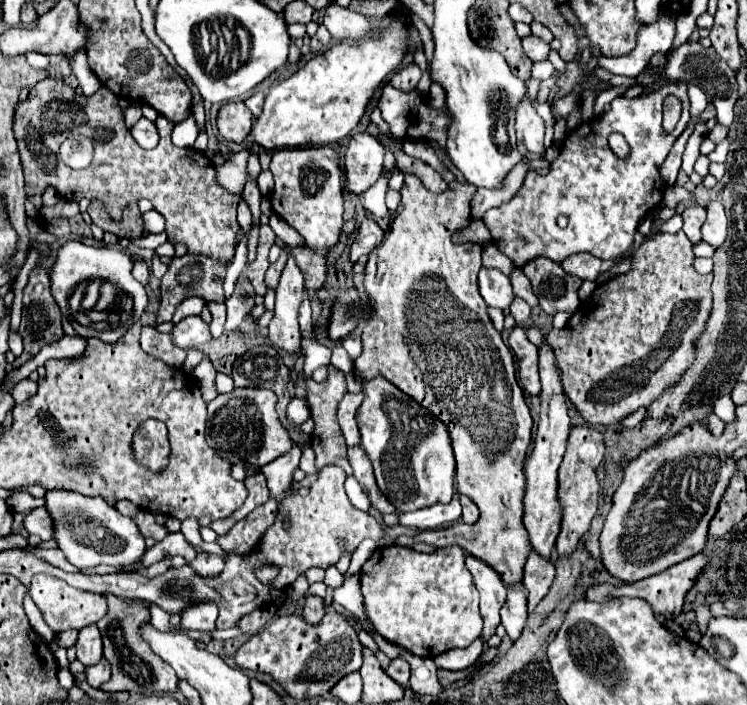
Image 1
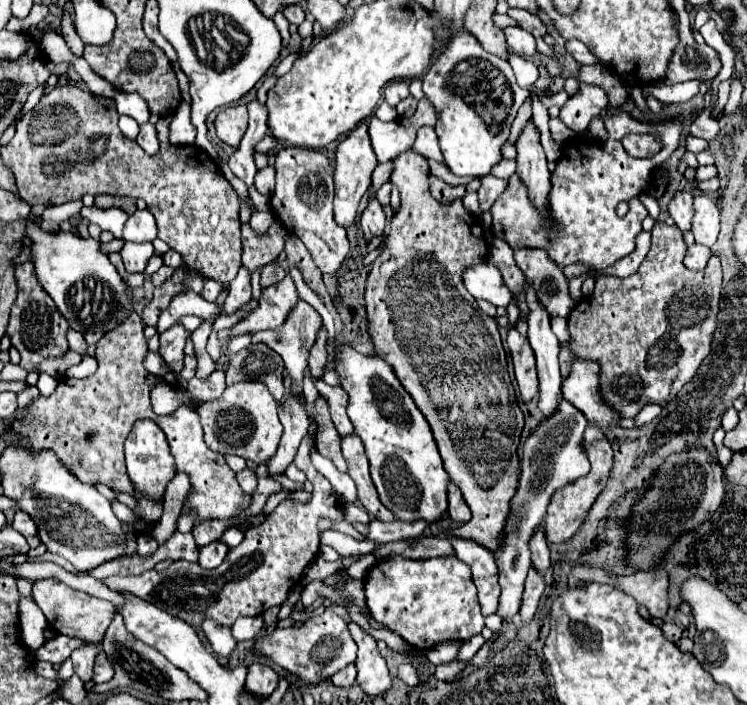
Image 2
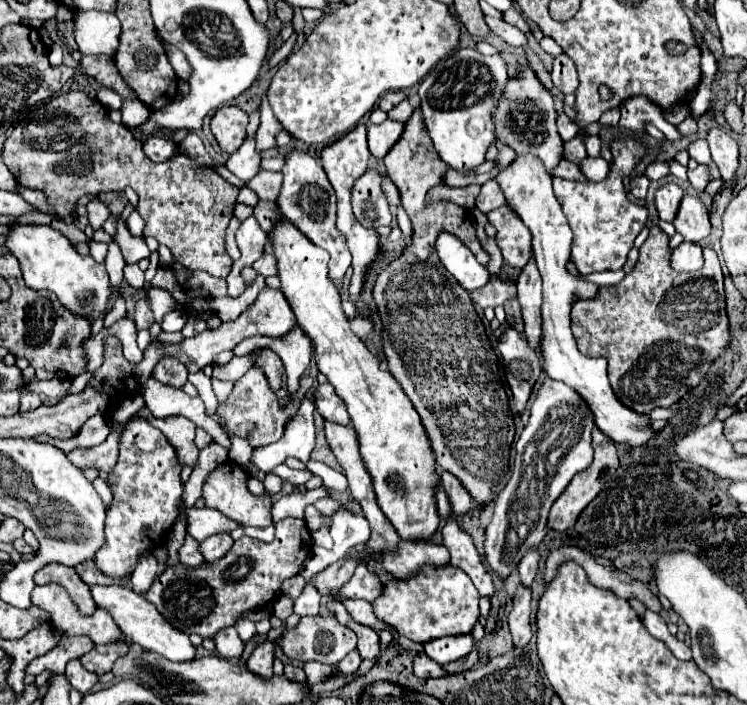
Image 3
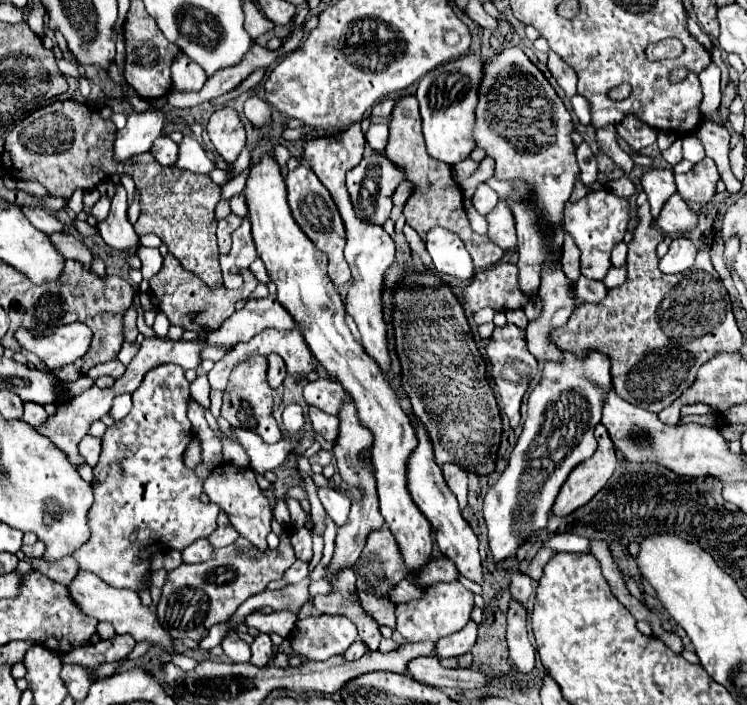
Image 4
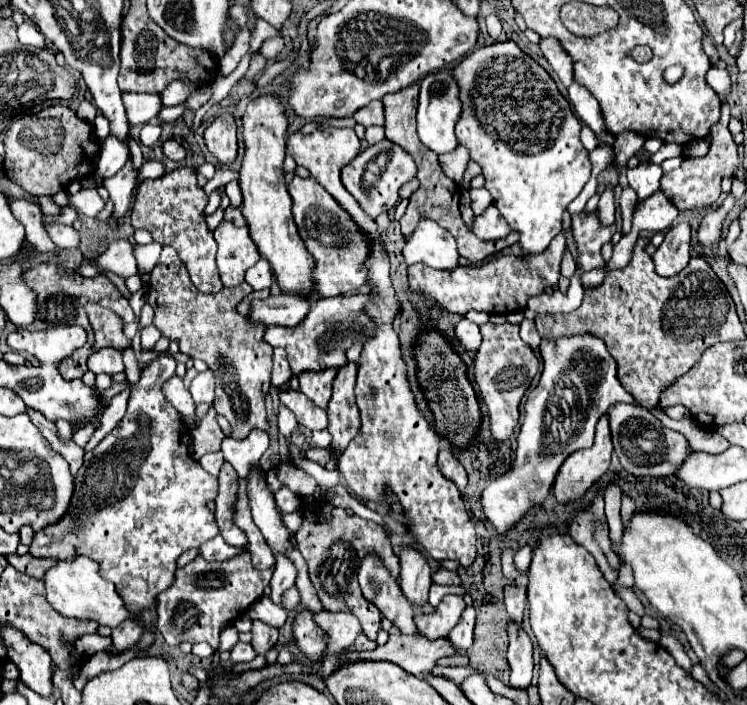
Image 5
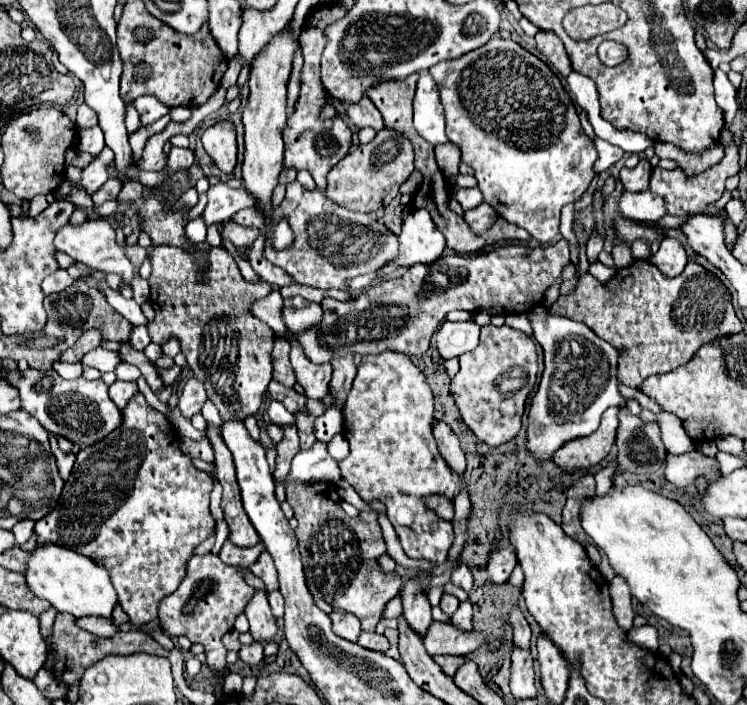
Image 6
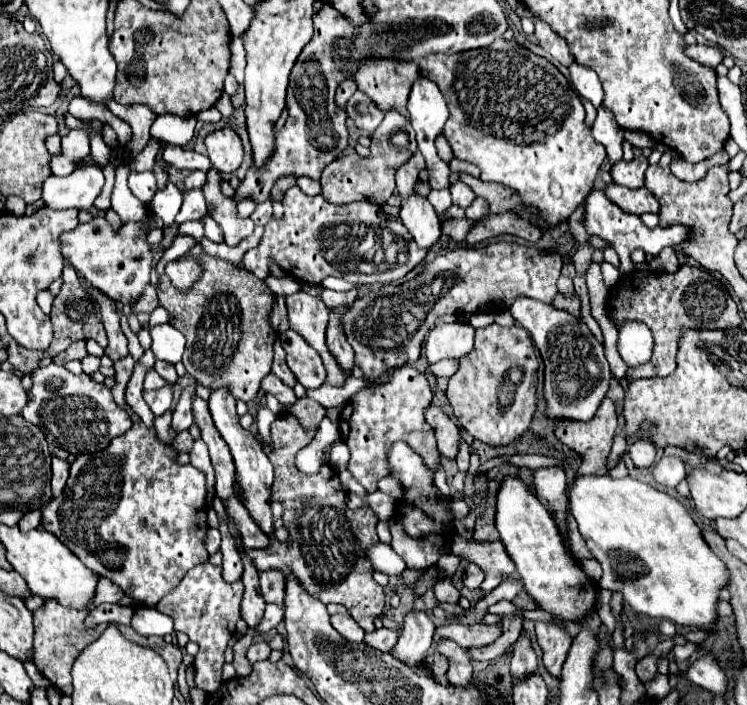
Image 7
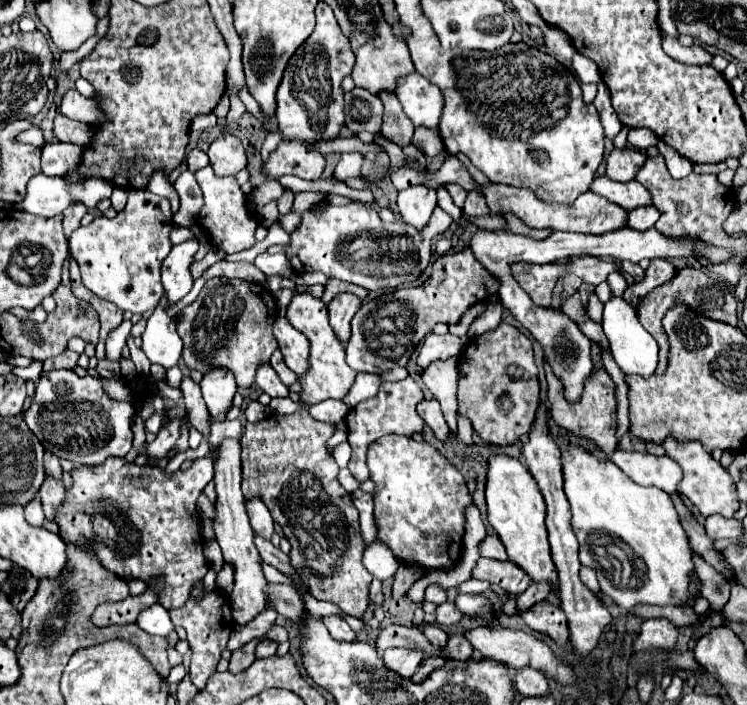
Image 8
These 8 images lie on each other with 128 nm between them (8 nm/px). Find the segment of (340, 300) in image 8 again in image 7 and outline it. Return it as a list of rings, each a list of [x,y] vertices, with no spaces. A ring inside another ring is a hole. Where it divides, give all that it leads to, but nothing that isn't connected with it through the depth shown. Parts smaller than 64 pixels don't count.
[[[342,304],[342,306],[336,306],[330,310],[330,322],[328,322],[328,330],[326,330],[326,342],[328,342],[328,348],[330,352],[334,354],[334,358],[338,360],[338,364],[350,372],[352,366],[354,366],[354,350],[350,348],[348,340],[346,340],[346,334],[344,334],[344,326],[342,326],[342,318],[344,314],[348,312],[348,304]]]

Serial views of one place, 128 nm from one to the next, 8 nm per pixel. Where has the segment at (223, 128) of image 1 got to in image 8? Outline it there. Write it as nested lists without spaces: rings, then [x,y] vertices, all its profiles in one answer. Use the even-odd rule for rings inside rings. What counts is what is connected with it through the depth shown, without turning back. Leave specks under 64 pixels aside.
[[[232,134],[216,138],[210,144],[208,158],[216,176],[236,176],[246,168],[246,150],[242,142]]]

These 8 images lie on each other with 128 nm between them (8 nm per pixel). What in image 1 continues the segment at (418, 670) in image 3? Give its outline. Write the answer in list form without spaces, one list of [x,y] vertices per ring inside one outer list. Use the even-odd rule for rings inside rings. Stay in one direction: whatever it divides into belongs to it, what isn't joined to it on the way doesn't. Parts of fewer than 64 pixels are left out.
[[[396,658],[396,660],[392,660],[390,662],[390,666],[388,666],[388,670],[386,670],[386,674],[390,674],[390,678],[392,680],[396,680],[400,686],[408,686],[408,680],[410,680],[410,666],[408,666],[408,662],[406,660],[402,660],[402,658]]]

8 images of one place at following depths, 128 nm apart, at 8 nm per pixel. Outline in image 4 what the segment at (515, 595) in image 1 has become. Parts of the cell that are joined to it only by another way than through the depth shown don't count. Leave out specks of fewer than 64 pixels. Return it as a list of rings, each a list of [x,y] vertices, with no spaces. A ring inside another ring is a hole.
[[[562,350],[560,362],[546,362],[542,368],[542,378],[538,386],[532,390],[528,398],[528,412],[522,426],[522,434],[512,450],[510,462],[498,482],[490,486],[490,490],[484,496],[484,520],[488,524],[488,542],[492,556],[496,560],[504,560],[516,554],[516,548],[542,530],[548,522],[548,516],[552,512],[552,504],[560,492],[562,482],[574,468],[574,464],[580,464],[582,460],[590,458],[596,450],[594,440],[594,426],[600,422],[602,406],[612,390],[610,380],[610,358],[598,350],[588,350],[586,354],[578,356],[570,350]]]

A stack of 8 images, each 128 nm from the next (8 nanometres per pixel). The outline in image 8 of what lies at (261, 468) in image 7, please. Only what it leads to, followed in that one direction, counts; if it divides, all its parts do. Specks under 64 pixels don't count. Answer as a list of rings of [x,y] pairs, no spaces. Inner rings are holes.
[[[212,368],[204,374],[202,382],[202,396],[206,400],[206,406],[214,420],[222,422],[228,406],[232,404],[232,398],[236,394],[236,380],[234,374],[226,368]]]

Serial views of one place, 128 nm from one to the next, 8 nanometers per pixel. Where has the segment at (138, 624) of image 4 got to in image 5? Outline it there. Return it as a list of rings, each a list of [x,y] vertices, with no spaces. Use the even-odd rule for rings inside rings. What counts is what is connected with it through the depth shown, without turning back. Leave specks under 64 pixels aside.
[[[74,556],[72,560],[58,560],[42,576],[42,582],[46,584],[46,600],[62,616],[96,620],[98,624],[110,626],[110,628],[116,628],[120,622],[124,622],[130,616],[114,584],[102,578],[100,566],[94,564],[94,560],[90,560],[88,556]]]

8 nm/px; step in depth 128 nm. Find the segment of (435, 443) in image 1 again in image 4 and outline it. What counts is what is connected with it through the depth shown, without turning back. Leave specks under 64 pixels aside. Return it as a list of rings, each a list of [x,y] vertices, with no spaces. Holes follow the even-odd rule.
[[[272,152],[264,154],[260,162],[250,166],[244,196],[248,204],[248,220],[252,224],[252,238],[256,242],[258,256],[266,264],[270,280],[278,286],[278,302],[288,308],[298,324],[302,324],[304,338],[314,358],[330,378],[338,380],[344,386],[358,408],[362,424],[366,424],[366,428],[370,428],[374,434],[372,462],[376,468],[374,478],[378,484],[380,512],[386,520],[388,530],[394,534],[400,546],[408,574],[418,574],[430,562],[432,532],[430,522],[422,516],[422,512],[418,512],[418,508],[414,508],[414,502],[406,492],[406,460],[414,444],[418,444],[410,418],[402,410],[392,386],[380,372],[378,364],[374,364],[374,360],[366,356],[364,348],[352,338],[344,322],[346,310],[340,292],[326,274],[328,260],[294,222],[288,206],[286,184]]]

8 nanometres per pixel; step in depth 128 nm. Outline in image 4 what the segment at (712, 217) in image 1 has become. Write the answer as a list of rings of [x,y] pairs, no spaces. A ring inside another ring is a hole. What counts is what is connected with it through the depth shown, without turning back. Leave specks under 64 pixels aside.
[[[672,194],[662,206],[660,216],[654,218],[654,224],[666,234],[688,234],[696,222],[696,214],[678,194]]]

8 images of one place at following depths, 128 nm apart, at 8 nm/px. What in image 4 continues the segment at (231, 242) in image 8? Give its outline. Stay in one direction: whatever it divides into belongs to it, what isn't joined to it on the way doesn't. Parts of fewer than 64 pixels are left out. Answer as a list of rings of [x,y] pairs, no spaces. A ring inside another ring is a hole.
[[[244,218],[240,228],[232,232],[232,248],[228,254],[220,254],[220,268],[224,276],[224,286],[226,288],[240,288],[242,286],[242,276],[240,272],[234,270],[246,270],[254,260],[258,258],[256,246],[250,234],[250,222]]]

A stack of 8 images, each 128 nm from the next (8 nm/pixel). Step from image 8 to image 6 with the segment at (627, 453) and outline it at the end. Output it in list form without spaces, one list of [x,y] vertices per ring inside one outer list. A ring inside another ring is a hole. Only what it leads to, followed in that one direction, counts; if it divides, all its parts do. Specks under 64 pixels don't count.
[[[692,450],[692,452],[682,454],[682,456],[668,454],[668,458],[664,462],[666,480],[678,488],[692,486],[694,478],[704,476],[704,474],[706,474],[708,482],[714,482],[716,478],[720,478],[720,466],[718,466],[718,460],[706,458],[698,450]]]

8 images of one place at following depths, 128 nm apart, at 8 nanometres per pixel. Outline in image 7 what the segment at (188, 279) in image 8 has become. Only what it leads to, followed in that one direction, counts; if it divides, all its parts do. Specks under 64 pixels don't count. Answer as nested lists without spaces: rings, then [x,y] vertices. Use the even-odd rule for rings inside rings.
[[[194,220],[194,222],[184,222],[184,224],[180,224],[178,230],[176,230],[176,238],[180,238],[180,236],[190,236],[190,238],[194,238],[196,242],[200,242],[202,236],[204,236],[202,222],[200,222],[200,220]]]

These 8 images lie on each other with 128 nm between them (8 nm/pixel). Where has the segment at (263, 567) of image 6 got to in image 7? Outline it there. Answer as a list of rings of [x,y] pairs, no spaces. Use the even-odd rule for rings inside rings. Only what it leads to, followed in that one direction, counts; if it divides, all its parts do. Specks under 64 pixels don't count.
[[[262,572],[260,574],[260,586],[262,586],[262,596],[268,604],[284,606],[286,580],[280,572]]]

